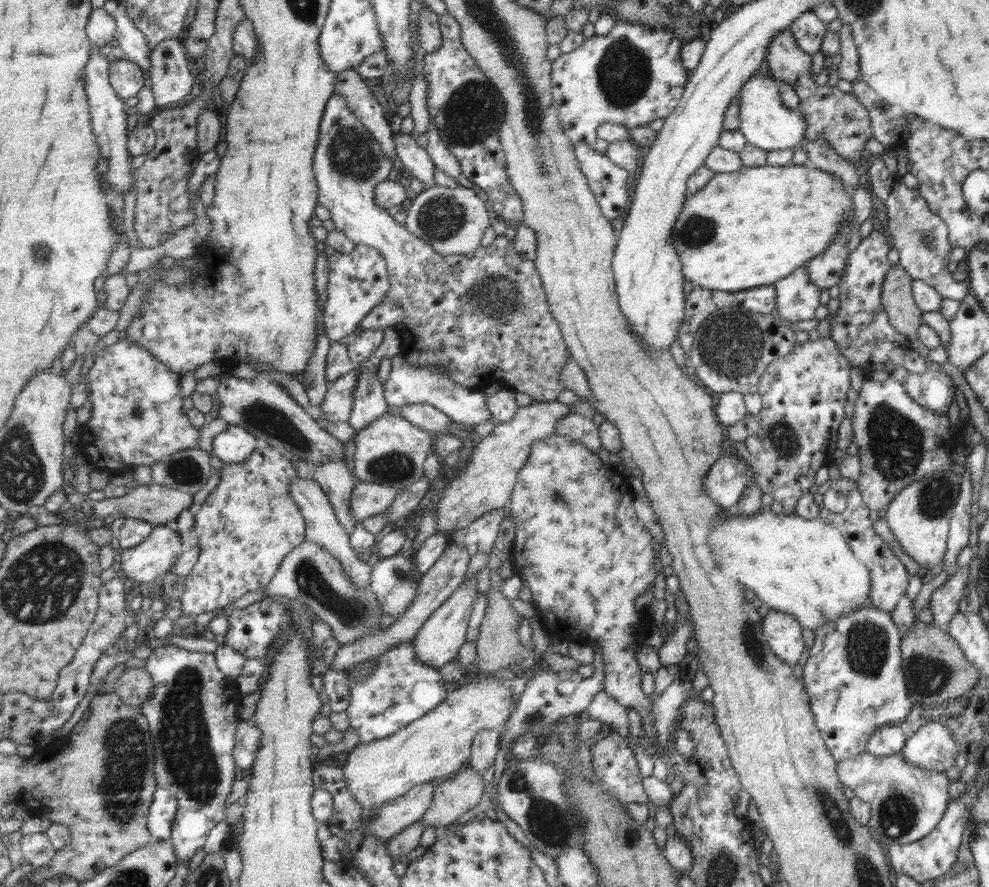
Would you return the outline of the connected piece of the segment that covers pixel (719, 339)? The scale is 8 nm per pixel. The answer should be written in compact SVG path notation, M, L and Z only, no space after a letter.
M727 308L711 314L697 328L690 351L693 372L714 393L753 394L758 389L761 371L769 362L791 352L793 343L792 330L776 314Z

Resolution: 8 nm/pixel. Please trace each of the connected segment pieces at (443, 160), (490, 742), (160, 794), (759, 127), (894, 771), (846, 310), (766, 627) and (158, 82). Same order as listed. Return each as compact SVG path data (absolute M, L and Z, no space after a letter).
M432 122L430 127L431 128L429 128L429 132L427 133L428 145L426 150L435 161L436 166L443 169L455 180L466 182L460 160L449 151L447 144L443 141L443 138L441 138L439 130L437 130L437 125Z
M481 729L472 742L470 767L483 774L489 766L495 764L497 750L499 750L499 729Z
M159 788L148 814L149 831L155 840L169 841L172 839L173 821L177 811L177 795L170 790Z
M753 76L736 95L739 98L740 125L738 132L746 142L765 150L793 150L805 143L805 119L796 110L785 109L781 105L776 81L763 76Z
M863 751L853 758L835 760L835 764L836 775L842 786L847 786L855 797L869 804L870 817L865 826L883 847L895 843L915 842L930 834L935 829L935 825L939 822L950 800L947 794L949 782L943 772L935 772L927 768L923 770L914 764L909 764L900 755L900 752L896 752L891 756L873 756Z
M873 230L860 240L857 247L847 254L843 276L838 283L840 302L837 315L830 324L830 338L837 345L841 355L862 370L868 377L873 370L884 370L890 374L899 368L904 356L913 352L907 337L899 334L890 324L881 306L880 292L883 277L890 267L887 252L890 243L885 232Z
M768 611L761 620L761 637L771 652L790 666L797 663L804 647L801 631L788 613Z
M166 38L152 50L151 60L149 80L157 105L171 109L179 107L195 86L186 46L181 39Z

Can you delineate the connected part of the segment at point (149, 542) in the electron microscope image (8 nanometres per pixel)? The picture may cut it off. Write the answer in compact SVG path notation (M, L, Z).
M163 525L155 526L145 542L121 551L120 574L133 579L135 586L163 578L184 554L178 530Z

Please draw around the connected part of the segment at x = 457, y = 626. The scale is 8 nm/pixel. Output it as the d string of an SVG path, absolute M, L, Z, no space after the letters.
M479 578L467 580L455 592L449 600L445 601L435 613L429 618L429 621L421 628L421 631L413 640L416 646L416 653L421 662L428 665L441 668L446 666L447 662L455 659L459 654L461 646L465 644L465 636L467 636L467 626L469 626L469 618L473 612L473 604L477 598L477 582Z

